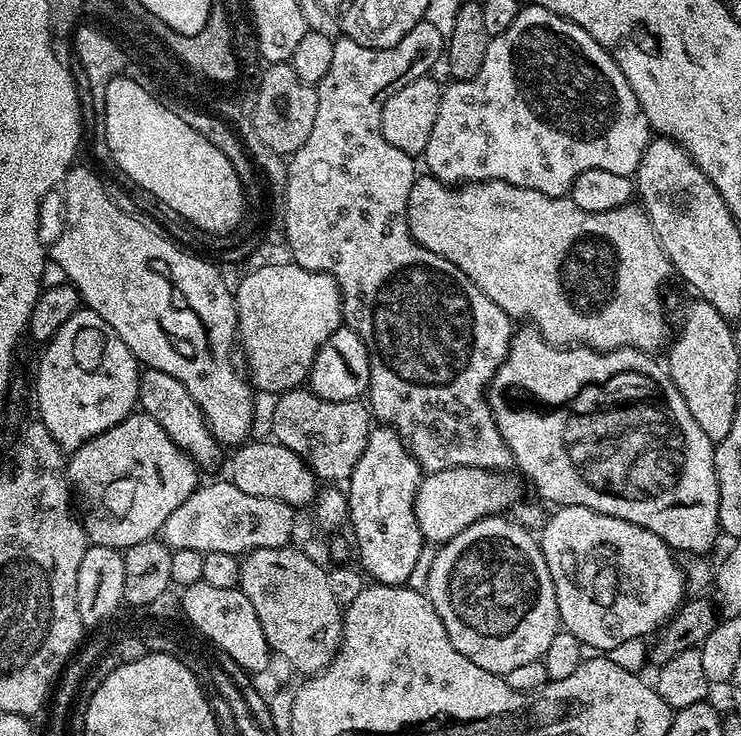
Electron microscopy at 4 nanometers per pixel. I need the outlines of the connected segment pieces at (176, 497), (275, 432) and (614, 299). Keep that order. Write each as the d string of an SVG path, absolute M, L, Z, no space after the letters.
M139 410L110 430L90 438L90 442L73 451L68 460L68 482L79 507L80 504L84 507L82 523L89 541L121 550L153 539L163 529L166 518L170 518L170 514L174 514L174 510L178 510L201 483L199 475L192 457L172 441L170 434L166 434L154 418Z
M307 387L292 388L288 392L279 393L275 397L276 405L272 408L271 439L275 443L286 446L286 450L294 450L298 458L302 458L309 470L320 482L344 482L352 475L354 466L358 466L358 458L366 450L366 442L374 427L374 417L369 405L363 399L334 402L315 394Z
M431 174L417 175L414 186L410 190L410 198L408 199L408 225L410 226L410 234L415 238L420 245L426 250L430 250L434 254L438 254L442 258L446 258L450 262L454 262L454 266L458 266L458 270L462 270L462 274L466 274L466 278L470 278L470 282L474 282L478 286L478 290L484 293L496 303L496 305L503 310L508 316L512 317L516 322L527 322L531 327L535 328L537 332L544 335L544 339L550 344L557 346L583 346L585 348L595 349L597 352L612 352L616 348L635 348L638 352L646 352L649 354L655 353L655 348L663 349L666 341L669 339L670 331L668 332L668 320L664 317L664 300L660 297L660 287L667 282L668 279L673 279L674 269L668 260L667 254L664 253L664 247L660 244L658 234L654 230L654 226L648 220L648 215L644 213L643 207L639 203L629 202L622 205L621 208L614 210L606 210L605 212L591 212L590 210L582 210L582 206L578 206L568 196L548 196L544 192L539 192L533 188L523 188L522 186L514 186L507 184L501 180L482 180L479 182L465 182L459 186L451 184L444 184L441 180L437 180Z

